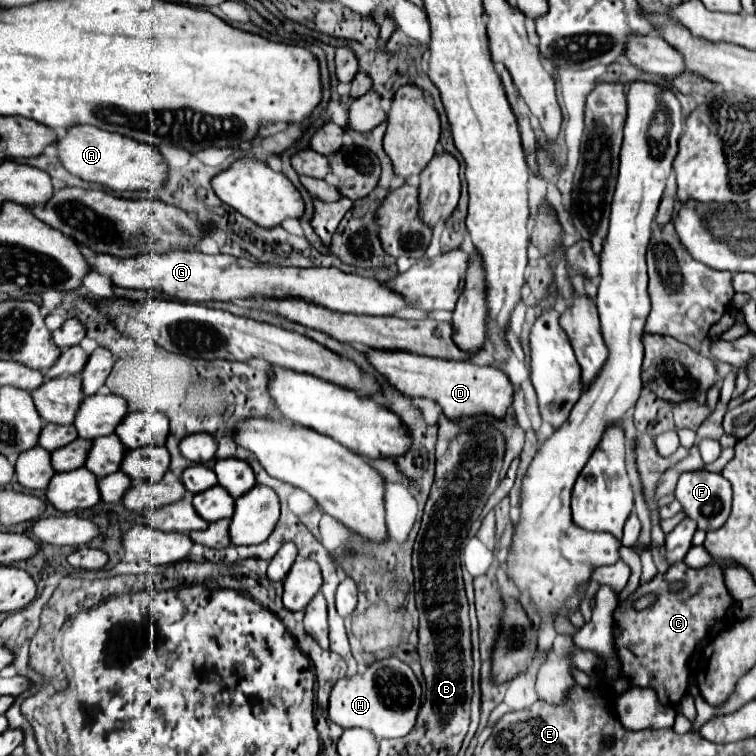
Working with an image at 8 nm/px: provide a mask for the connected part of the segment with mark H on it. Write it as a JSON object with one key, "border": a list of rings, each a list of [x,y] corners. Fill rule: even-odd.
{"border":[[[392,656],[376,660],[364,674],[340,678],[330,692],[328,716],[342,728],[366,728],[376,736],[376,740],[402,738],[416,724],[420,700],[420,682],[416,680],[414,672],[408,664]]]}

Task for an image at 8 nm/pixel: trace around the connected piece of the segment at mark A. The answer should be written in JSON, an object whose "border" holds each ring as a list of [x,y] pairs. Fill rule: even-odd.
{"border":[[[76,124],[66,128],[64,136],[58,136],[54,146],[58,150],[58,160],[70,174],[86,182],[108,186],[112,190],[158,190],[166,180],[166,162],[154,146],[120,136],[116,132]]]}

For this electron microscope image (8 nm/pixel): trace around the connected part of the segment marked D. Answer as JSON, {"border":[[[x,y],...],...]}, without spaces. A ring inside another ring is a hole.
{"border":[[[364,350],[368,364],[398,392],[408,398],[428,398],[440,404],[442,412],[450,420],[460,420],[466,416],[492,416],[494,420],[504,420],[510,414],[510,406],[516,396],[516,388],[508,374],[494,366],[478,366],[470,360],[450,362],[442,358],[418,356],[412,352],[398,350]]]}

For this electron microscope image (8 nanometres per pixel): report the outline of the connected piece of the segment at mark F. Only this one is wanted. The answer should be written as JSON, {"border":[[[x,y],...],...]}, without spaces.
{"border":[[[708,470],[684,472],[676,486],[676,500],[700,530],[710,532],[726,522],[732,504],[732,488],[722,474]]]}

